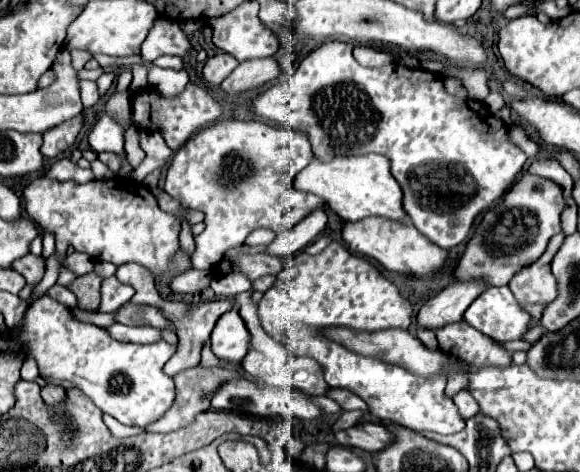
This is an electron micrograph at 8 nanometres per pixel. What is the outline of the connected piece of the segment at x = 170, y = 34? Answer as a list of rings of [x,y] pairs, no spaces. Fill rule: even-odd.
[[[159,18],[141,46],[141,58],[144,62],[153,62],[163,55],[185,56],[189,48],[189,38],[181,30],[179,22],[171,18]]]

